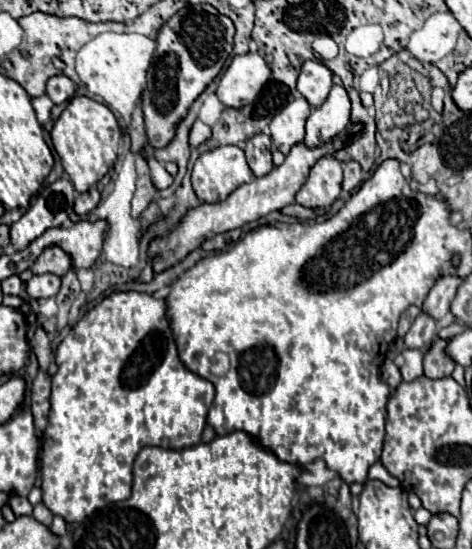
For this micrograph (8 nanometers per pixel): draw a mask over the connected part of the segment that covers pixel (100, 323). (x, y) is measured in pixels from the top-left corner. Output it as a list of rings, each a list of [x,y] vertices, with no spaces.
[[[132,290],[130,292],[114,292],[114,294],[106,296],[98,306],[84,312],[84,316],[76,322],[76,326],[72,326],[70,332],[66,334],[66,338],[58,344],[56,364],[58,364],[58,372],[52,378],[52,396],[50,396],[52,408],[48,414],[48,426],[44,430],[44,444],[42,444],[42,450],[44,450],[44,454],[42,454],[42,492],[44,492],[44,504],[50,508],[50,512],[62,516],[66,522],[82,522],[86,516],[104,508],[108,502],[118,502],[118,500],[130,498],[132,464],[134,464],[136,454],[142,450],[142,446],[162,446],[162,448],[182,450],[182,448],[200,444],[200,436],[206,426],[208,408],[214,400],[216,390],[214,390],[212,382],[200,378],[198,374],[190,372],[182,364],[182,360],[178,356],[178,348],[176,348],[176,338],[174,338],[170,322],[166,318],[166,300],[164,298],[154,298],[146,292],[132,292]]]

